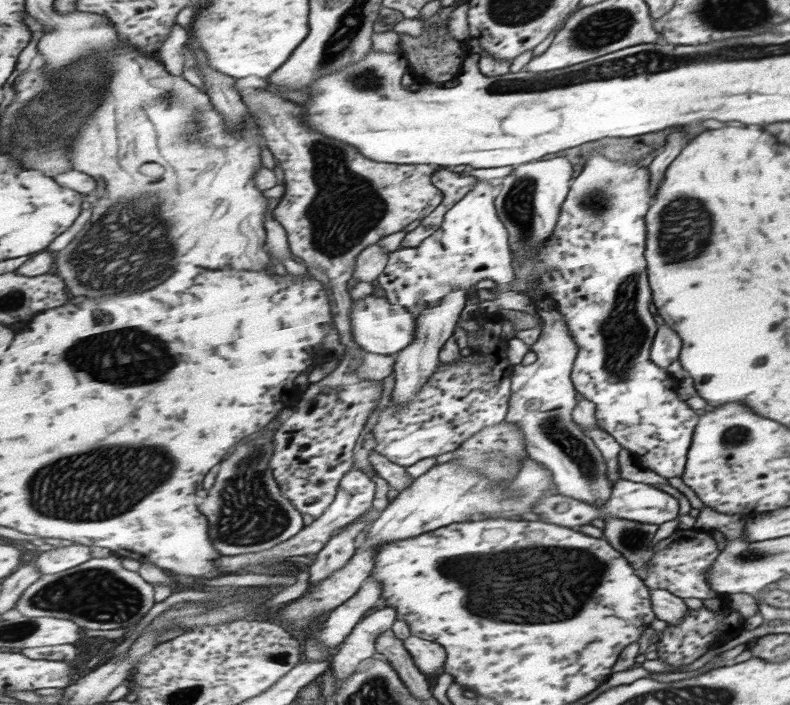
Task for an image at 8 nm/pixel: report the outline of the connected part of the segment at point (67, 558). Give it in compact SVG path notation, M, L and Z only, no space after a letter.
M77 543L65 548L50 549L38 556L35 564L42 575L47 575L80 566L91 559L91 548Z

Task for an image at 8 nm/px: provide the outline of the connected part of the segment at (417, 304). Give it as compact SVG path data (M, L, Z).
M478 180L478 184L469 194L459 201L447 214L442 228L426 238L417 248L401 247L390 254L387 268L378 278L389 304L403 306L408 312L418 316L428 308L442 304L444 298L456 288L470 290L475 284L487 278L497 284L509 284L516 278L514 254L510 245L510 234L496 207L496 198L500 189L491 180Z

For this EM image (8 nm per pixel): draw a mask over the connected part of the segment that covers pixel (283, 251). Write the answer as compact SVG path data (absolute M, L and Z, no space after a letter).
M268 199L268 213L266 216L267 220L267 232L269 232L269 236L267 236L267 244L269 244L269 252L271 254L275 254L275 256L279 256L281 258L281 262L287 266L287 270L291 272L291 274L307 274L307 268L303 266L303 260L299 260L299 262L295 262L295 258L293 258L292 250L289 250L289 242L287 242L287 232L285 232L285 228L279 224L279 221L274 217L274 210L278 207L280 203L280 199Z

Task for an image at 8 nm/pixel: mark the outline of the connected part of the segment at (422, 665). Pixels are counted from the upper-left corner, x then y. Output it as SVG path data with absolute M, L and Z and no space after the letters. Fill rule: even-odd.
M412 635L404 642L406 649L412 654L419 670L428 677L435 675L439 669L443 669L448 659L448 652L443 645L437 642L427 641Z

